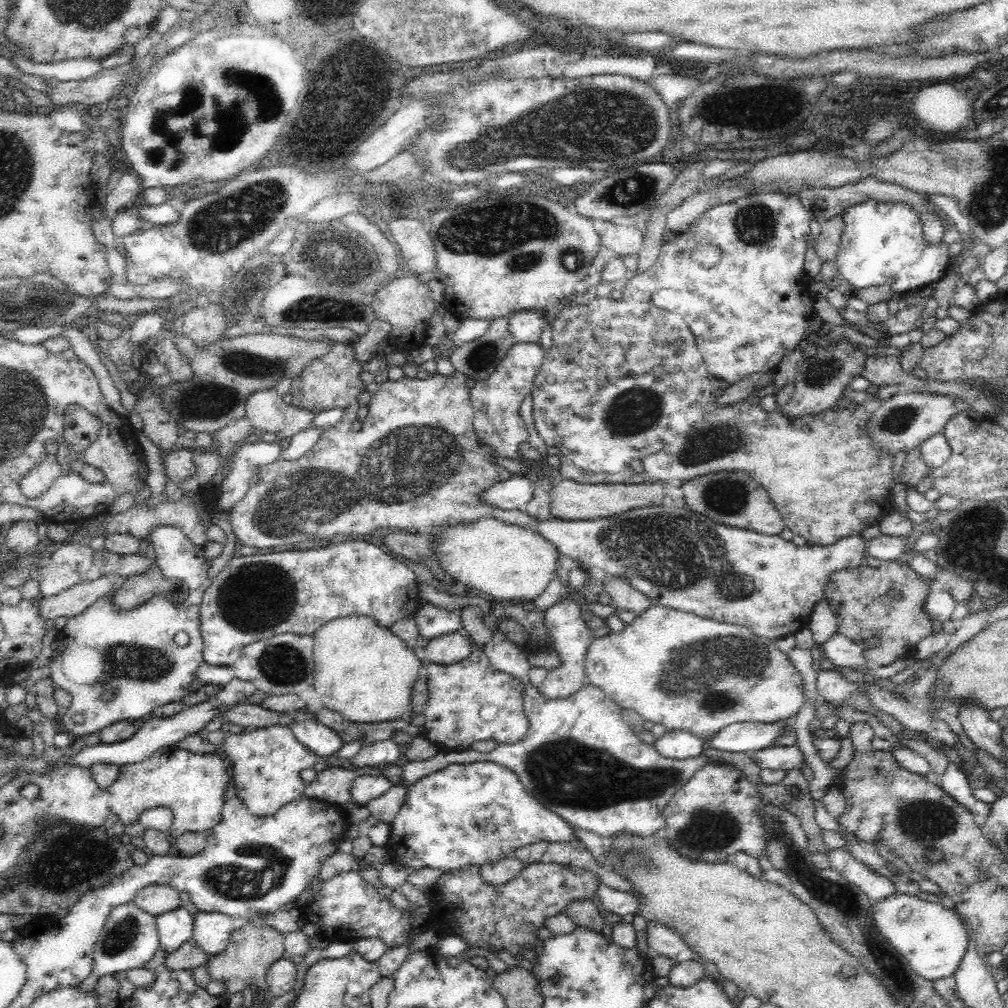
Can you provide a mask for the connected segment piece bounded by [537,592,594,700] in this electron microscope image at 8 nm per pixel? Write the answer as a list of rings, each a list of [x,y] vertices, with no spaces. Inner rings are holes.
[[[566,592],[562,595],[562,600],[554,604],[551,608],[546,610],[544,614],[544,624],[547,631],[554,641],[554,651],[558,653],[560,658],[560,666],[548,671],[546,678],[542,681],[540,686],[537,686],[539,692],[544,698],[548,700],[556,700],[556,698],[568,698],[572,696],[576,690],[584,688],[586,682],[586,671],[584,670],[584,660],[586,660],[587,651],[594,637],[592,631],[583,620],[581,609],[579,605],[570,598]]]

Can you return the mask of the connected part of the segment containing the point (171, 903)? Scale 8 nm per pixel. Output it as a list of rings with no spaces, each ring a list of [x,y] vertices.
[[[154,884],[139,890],[132,901],[140,910],[158,916],[182,905],[179,893],[171,886]]]

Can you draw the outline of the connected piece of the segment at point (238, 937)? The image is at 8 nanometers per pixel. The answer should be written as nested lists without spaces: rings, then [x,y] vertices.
[[[248,921],[243,927],[236,929],[230,936],[230,942],[222,952],[218,952],[208,960],[210,979],[224,981],[229,994],[242,992],[246,986],[256,984],[259,989],[268,991],[266,973],[273,962],[281,959],[285,953],[284,934],[263,922]]]

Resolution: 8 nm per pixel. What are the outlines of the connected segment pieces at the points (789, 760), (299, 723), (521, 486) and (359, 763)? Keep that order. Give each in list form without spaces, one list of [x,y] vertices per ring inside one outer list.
[[[774,744],[762,750],[750,753],[753,760],[762,769],[786,771],[800,768],[806,764],[806,757],[798,745],[776,746]]]
[[[307,708],[299,712],[291,730],[297,741],[316,756],[335,754],[344,744],[334,730],[316,723],[316,714]]]
[[[524,476],[510,477],[499,483],[494,483],[480,496],[488,506],[502,510],[512,510],[526,505],[532,500],[533,482]]]
[[[388,739],[363,745],[354,758],[346,761],[346,764],[350,768],[369,767],[372,770],[379,770],[396,762],[398,756],[400,756],[400,745],[394,742],[394,739]]]

